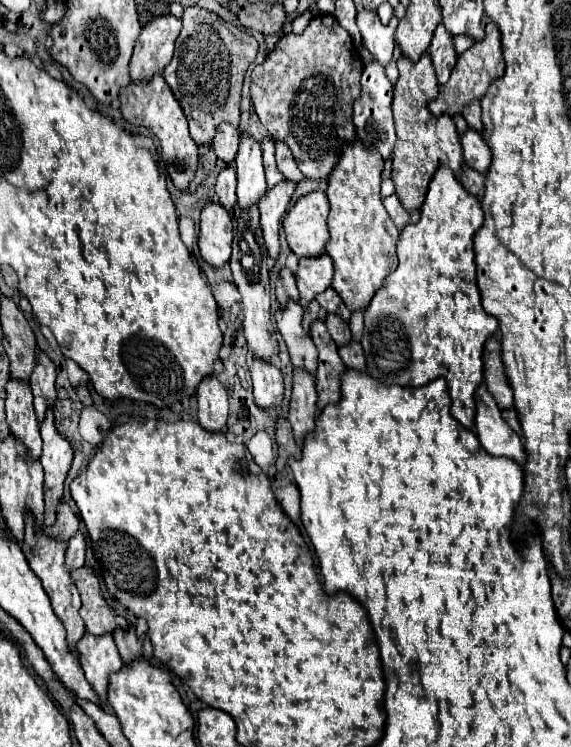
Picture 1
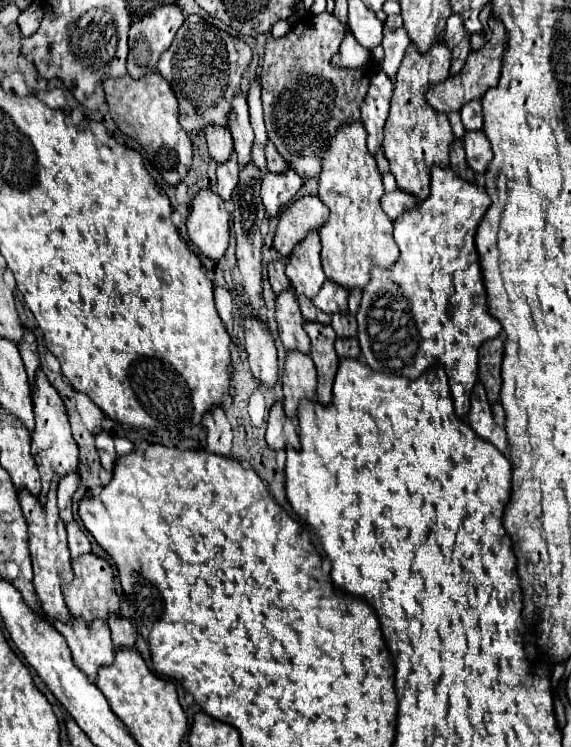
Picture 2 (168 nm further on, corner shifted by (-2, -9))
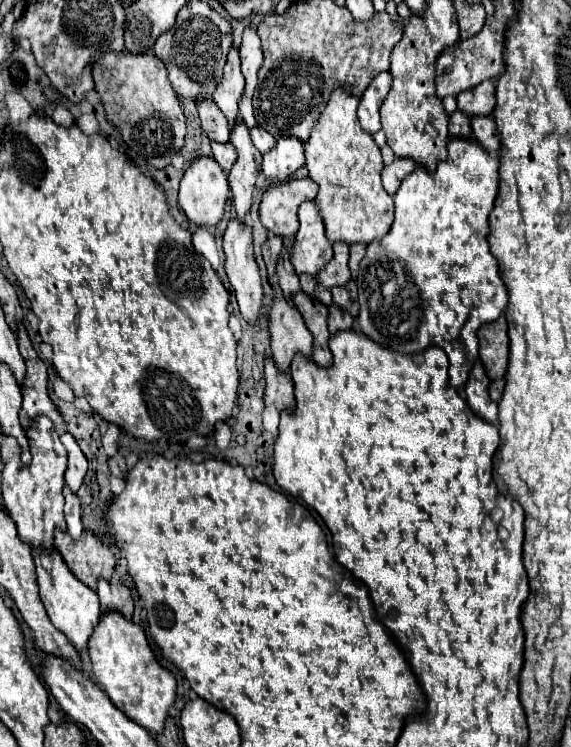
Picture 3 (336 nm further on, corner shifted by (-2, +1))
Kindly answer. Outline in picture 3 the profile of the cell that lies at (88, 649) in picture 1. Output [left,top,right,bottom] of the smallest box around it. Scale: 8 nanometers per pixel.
[33,549,101,655]

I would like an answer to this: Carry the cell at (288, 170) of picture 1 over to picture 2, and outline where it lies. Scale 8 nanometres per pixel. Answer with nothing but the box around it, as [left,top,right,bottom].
[265,141,287,173]

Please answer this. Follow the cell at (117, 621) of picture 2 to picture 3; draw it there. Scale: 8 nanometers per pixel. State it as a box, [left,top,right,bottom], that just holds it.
[97,579,133,619]

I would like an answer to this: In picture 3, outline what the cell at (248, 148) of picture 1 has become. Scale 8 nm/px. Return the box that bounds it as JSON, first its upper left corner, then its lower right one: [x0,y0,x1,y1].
[213,49,245,125]

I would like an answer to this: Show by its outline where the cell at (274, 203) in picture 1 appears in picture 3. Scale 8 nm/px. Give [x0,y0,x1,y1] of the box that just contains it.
[263,137,305,183]

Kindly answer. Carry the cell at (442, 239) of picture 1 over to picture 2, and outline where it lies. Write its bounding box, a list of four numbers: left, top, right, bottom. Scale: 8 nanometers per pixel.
[357,167,501,419]

